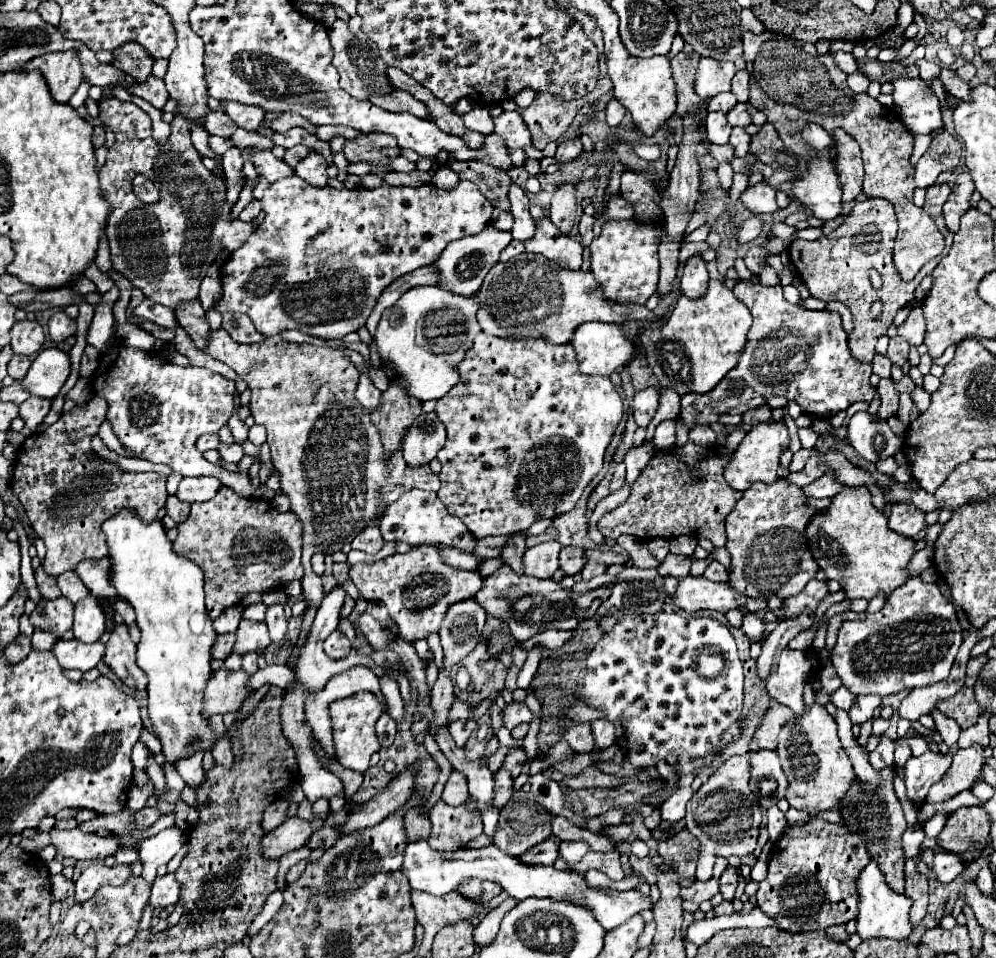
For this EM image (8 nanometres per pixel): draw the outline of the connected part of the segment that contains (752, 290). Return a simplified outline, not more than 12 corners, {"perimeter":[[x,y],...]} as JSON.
{"perimeter":[[739,281],[753,325],[709,393],[681,397],[687,427],[787,397],[813,417],[871,403],[841,315]]}

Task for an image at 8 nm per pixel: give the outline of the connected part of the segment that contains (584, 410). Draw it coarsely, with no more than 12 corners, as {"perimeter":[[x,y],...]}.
{"perimeter":[[479,333],[435,413],[475,537],[571,511],[625,413],[571,343]]}

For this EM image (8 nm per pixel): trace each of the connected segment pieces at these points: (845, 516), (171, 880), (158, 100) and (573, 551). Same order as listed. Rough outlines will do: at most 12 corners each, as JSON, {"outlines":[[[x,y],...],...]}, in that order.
{"outlines":[[[845,487],[809,523],[827,579],[851,599],[909,579],[915,541],[887,527],[867,487]],[[173,873],[153,881],[153,907],[169,907],[179,901],[179,881]],[[154,75],[135,82],[132,95],[163,109],[169,95],[165,83]],[[563,547],[559,565],[565,575],[585,567],[581,547]]]}

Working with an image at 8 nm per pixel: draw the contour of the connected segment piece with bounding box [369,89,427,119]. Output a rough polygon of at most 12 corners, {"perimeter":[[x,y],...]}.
{"perimeter":[[407,91],[369,95],[369,101],[391,113],[427,117],[427,107]]}

